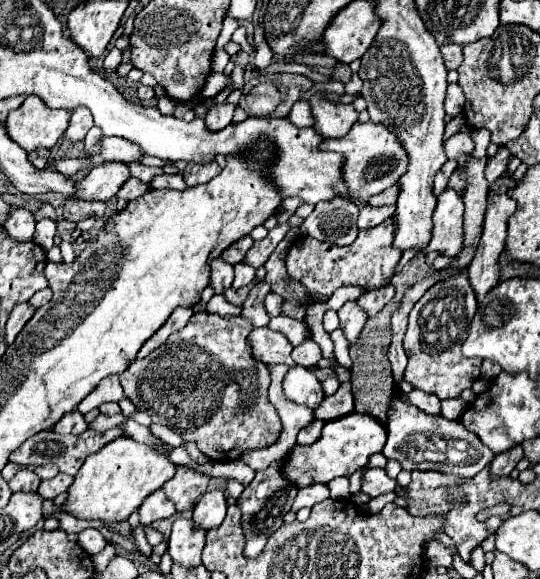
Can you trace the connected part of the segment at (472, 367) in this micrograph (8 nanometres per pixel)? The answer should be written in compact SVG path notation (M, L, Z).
M466 275L450 277L432 285L422 299L410 311L408 331L404 335L404 349L408 355L408 367L404 379L426 393L434 393L440 399L458 397L462 389L472 387L480 377L480 359L464 359L460 347L468 335L468 325L476 313L478 299Z

